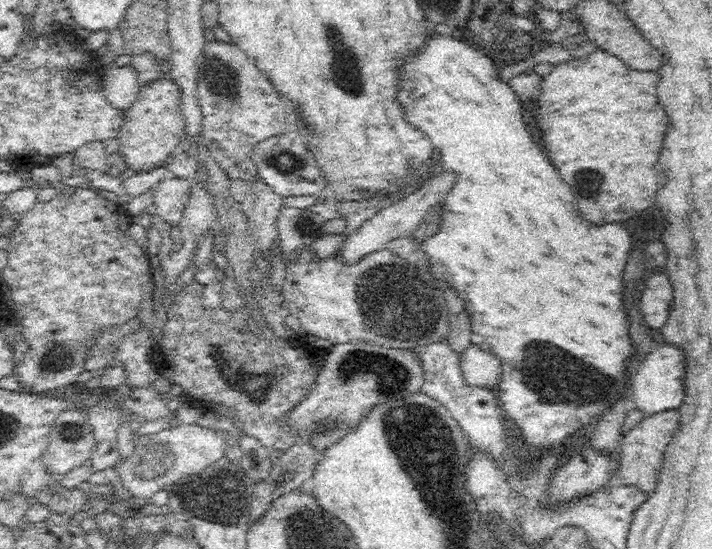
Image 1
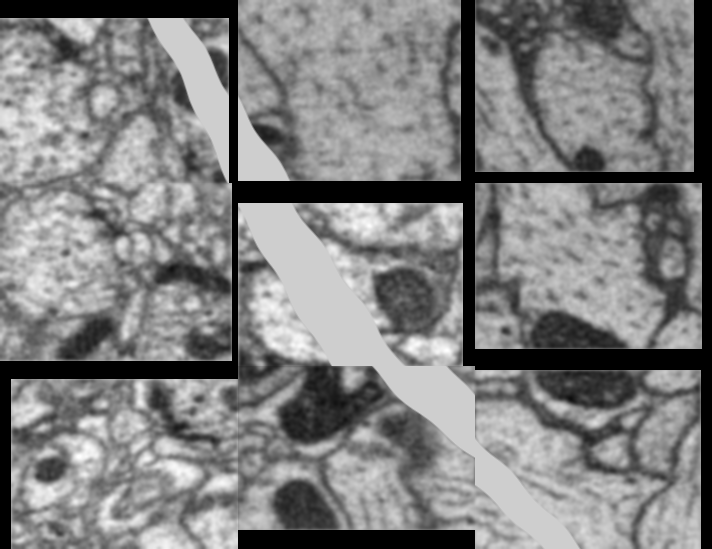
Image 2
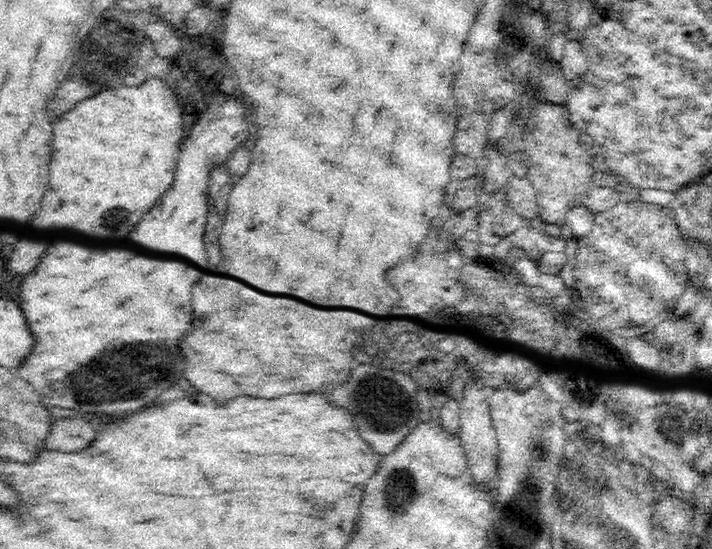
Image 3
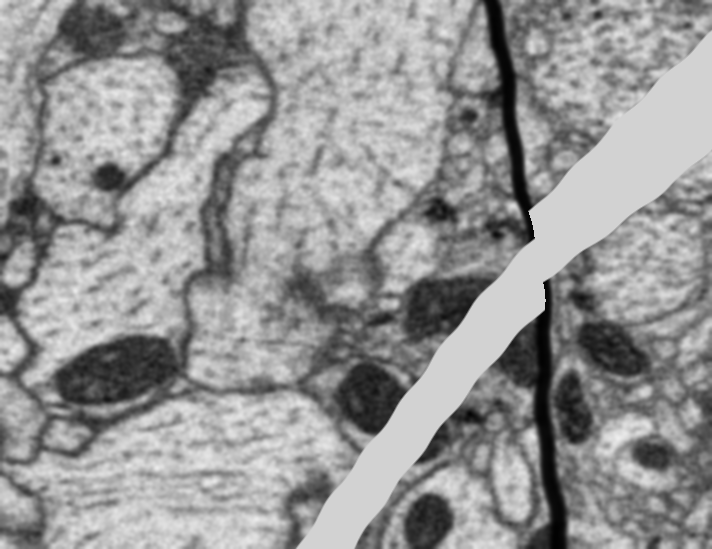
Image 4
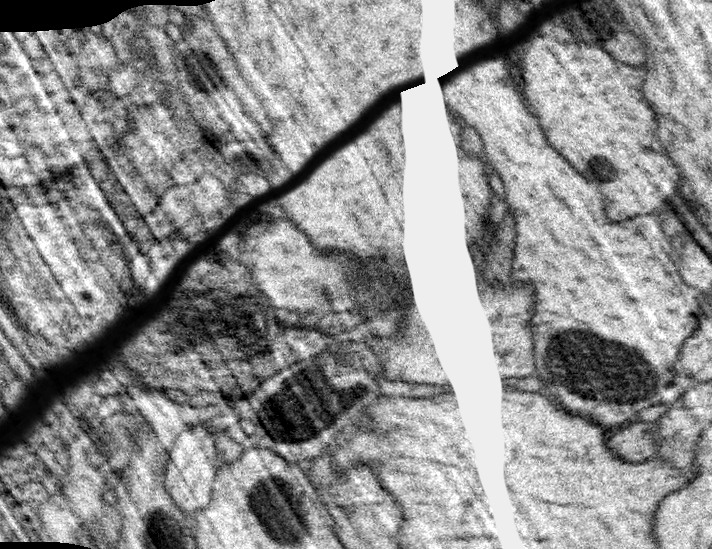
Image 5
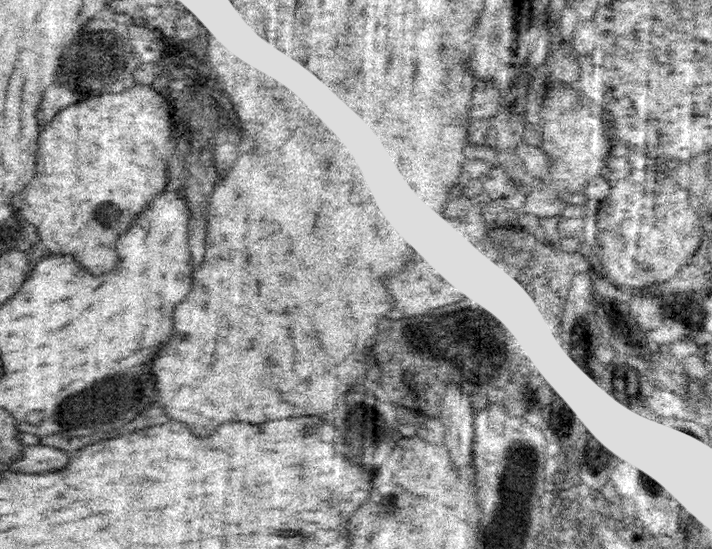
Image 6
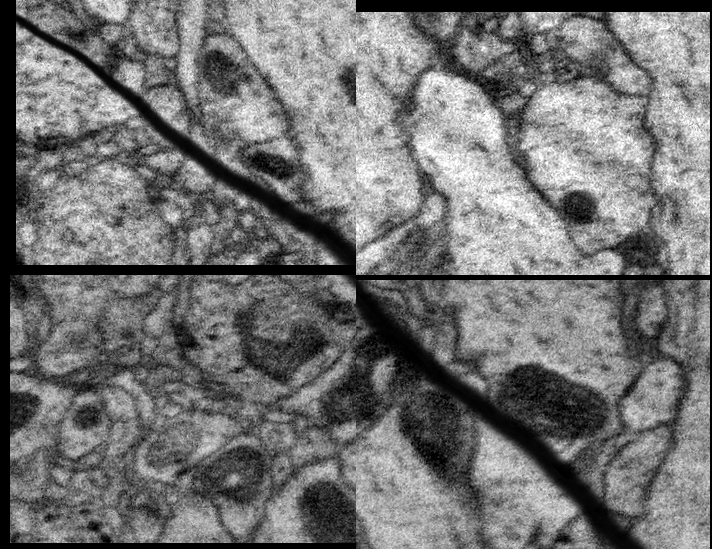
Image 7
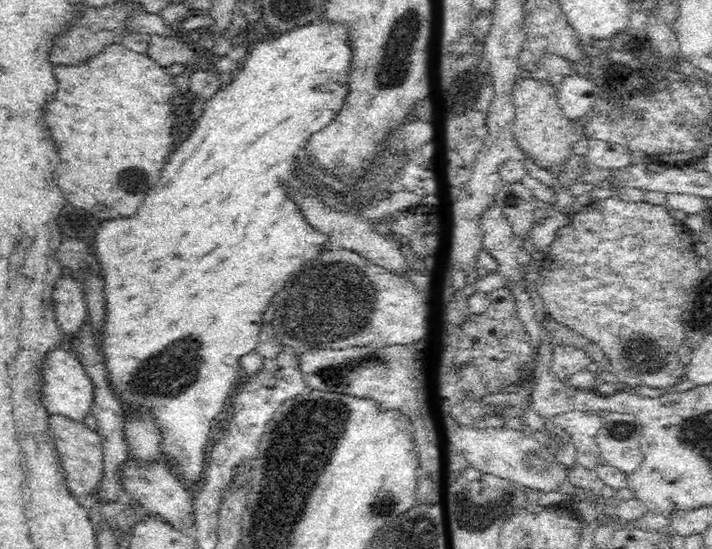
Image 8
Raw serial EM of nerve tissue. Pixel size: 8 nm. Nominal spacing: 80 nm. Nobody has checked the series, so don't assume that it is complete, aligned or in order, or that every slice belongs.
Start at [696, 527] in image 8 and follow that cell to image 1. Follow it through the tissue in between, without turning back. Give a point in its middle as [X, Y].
[10, 512]

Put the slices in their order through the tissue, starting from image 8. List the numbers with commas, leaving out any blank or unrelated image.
8, 1, 7, 2, 5, 4, 3, 6

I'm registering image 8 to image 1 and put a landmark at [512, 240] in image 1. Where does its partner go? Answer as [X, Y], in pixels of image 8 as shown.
[208, 239]

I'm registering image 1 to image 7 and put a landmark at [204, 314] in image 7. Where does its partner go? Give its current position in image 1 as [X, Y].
[181, 337]

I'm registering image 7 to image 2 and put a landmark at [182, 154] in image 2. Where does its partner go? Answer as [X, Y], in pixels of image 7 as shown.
[209, 131]

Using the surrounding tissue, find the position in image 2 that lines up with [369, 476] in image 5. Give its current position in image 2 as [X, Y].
[383, 474]

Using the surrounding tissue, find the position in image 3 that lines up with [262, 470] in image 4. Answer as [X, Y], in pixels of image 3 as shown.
[272, 471]

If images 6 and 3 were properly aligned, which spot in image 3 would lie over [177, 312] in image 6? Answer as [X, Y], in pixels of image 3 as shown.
[193, 287]

